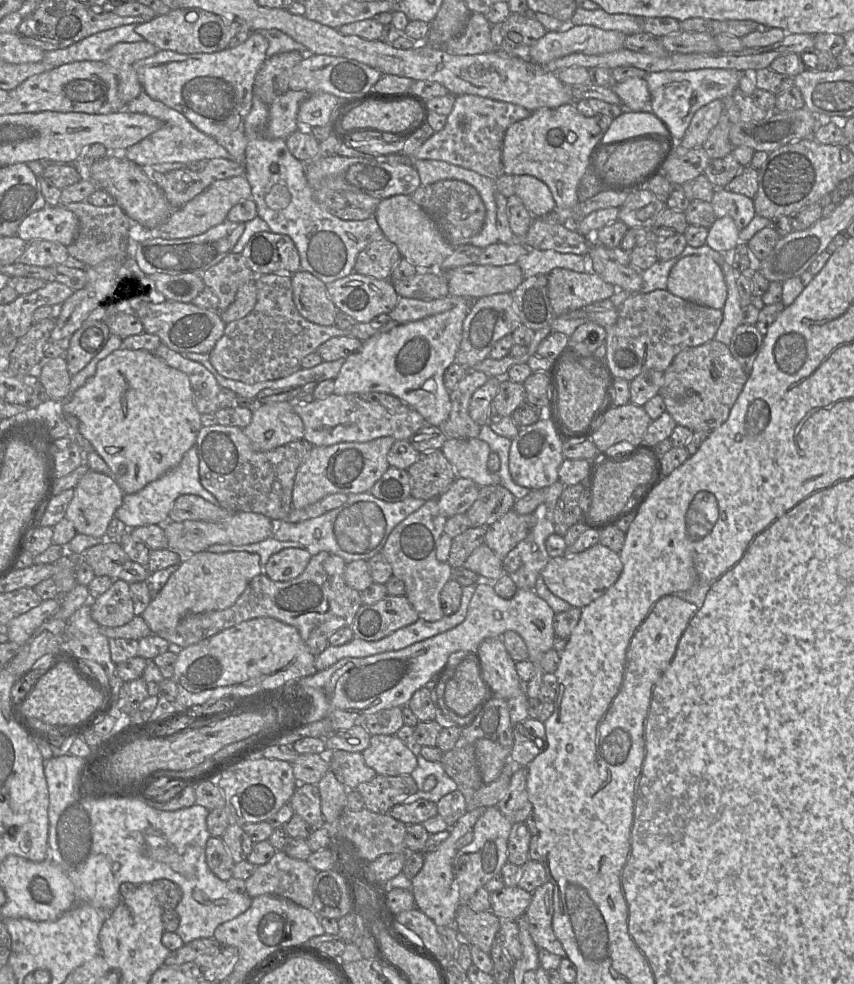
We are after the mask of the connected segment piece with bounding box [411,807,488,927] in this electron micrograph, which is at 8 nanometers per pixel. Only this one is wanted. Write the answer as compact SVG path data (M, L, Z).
M478 807L467 811L458 821L450 827L450 835L434 851L425 854L422 868L411 880L411 890L416 907L428 916L437 927L454 926L456 910L459 907L458 885L454 879L454 859L457 854L456 842L472 831L473 826L480 817L482 810L488 807Z

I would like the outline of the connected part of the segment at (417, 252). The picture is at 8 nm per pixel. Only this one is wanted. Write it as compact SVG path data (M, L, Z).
M395 195L380 200L374 217L384 236L394 243L401 256L418 270L436 270L454 250L433 220L408 195Z

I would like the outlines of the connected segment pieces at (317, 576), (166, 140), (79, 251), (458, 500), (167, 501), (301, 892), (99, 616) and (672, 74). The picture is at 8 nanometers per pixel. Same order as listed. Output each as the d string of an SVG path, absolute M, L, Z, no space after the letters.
M322 551L312 556L305 570L292 580L272 581L263 571L248 583L244 592L231 607L221 611L188 614L179 621L175 628L162 630L158 636L167 640L171 645L186 648L241 622L259 617L271 617L295 627L310 652L317 657L329 645L329 637L333 633L340 628L351 627L355 615L362 605L361 592L349 587L344 580L346 564L340 556Z
M144 90L130 101L125 109L128 112L147 114L162 122L160 129L123 151L127 159L143 168L167 162L184 163L212 158L233 159L223 146L198 130L182 113L168 107L161 101L152 99Z
M83 201L62 206L73 212L79 221L78 234L67 246L68 255L80 260L87 267L96 266L115 256L119 251L126 251L126 258L128 257L129 237L135 224L118 205L95 206Z
M457 477L453 484L438 497L441 513L450 518L466 513L478 497L480 487L471 479Z
M196 445L184 454L176 467L148 483L140 491L133 494L124 494L121 506L115 512L115 517L121 520L127 529L151 524L165 524L169 521L169 512L174 501L179 496L186 494L198 495L213 505L219 505L218 500L200 483L199 456Z
M276 851L269 862L256 866L254 873L245 880L246 894L255 898L264 894L277 895L312 909L313 884L318 871L306 860L289 857Z
M114 579L109 589L96 599L91 599L91 616L102 628L127 624L135 615L129 584Z
M699 68L694 70L664 70L659 72L647 73L645 79L647 81L648 89L650 92L649 110L653 112L658 118L660 118L664 122L664 124L666 125L668 129L669 136L674 140L674 142L676 143L678 147L677 142L679 142L683 138L685 131L691 122L692 117L701 107L705 106L706 104L712 102L715 99L720 99L724 103L724 116L725 116L726 110L732 104L733 92L738 87L740 78L744 73L746 72L741 72L739 70L732 70L732 69L724 69L724 68Z

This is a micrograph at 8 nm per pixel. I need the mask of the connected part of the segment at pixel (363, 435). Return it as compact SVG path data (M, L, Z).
M358 394L337 395L309 403L293 403L294 411L304 424L304 438L314 446L331 446L341 442L368 442L390 436L396 440L408 440L412 434L426 425L424 417L415 409L392 414L384 406L366 401Z

